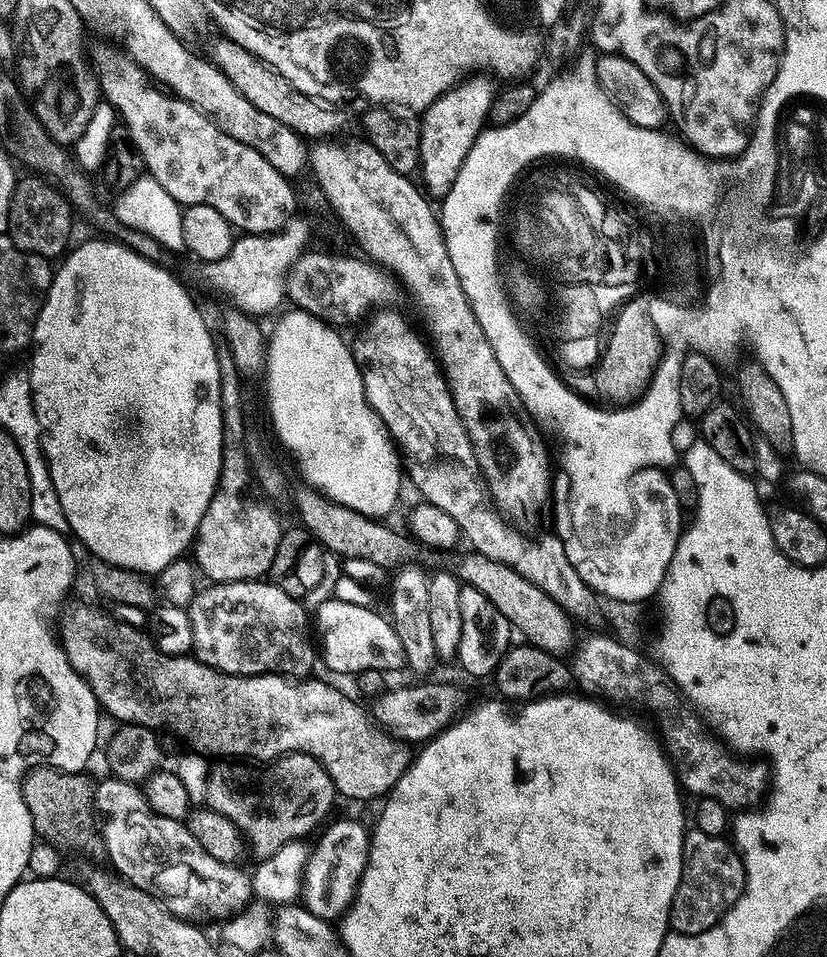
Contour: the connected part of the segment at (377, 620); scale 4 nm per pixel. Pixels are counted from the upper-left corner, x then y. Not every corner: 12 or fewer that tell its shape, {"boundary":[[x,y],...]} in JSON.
{"boundary":[[328,598],[314,612],[330,671],[405,667],[391,619]]}

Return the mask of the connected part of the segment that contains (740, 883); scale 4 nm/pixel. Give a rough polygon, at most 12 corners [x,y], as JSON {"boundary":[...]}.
{"boundary":[[689,827],[668,922],[710,930],[744,892],[744,859]]}

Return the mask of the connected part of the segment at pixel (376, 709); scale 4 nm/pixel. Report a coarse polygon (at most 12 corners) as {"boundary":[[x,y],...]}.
{"boundary":[[452,684],[386,690],[371,719],[401,742],[427,742],[457,715]]}

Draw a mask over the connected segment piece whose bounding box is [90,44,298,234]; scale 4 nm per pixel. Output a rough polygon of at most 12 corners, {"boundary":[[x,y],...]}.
{"boundary":[[127,52],[90,54],[147,175],[244,234],[298,196],[258,150],[153,86]]}

